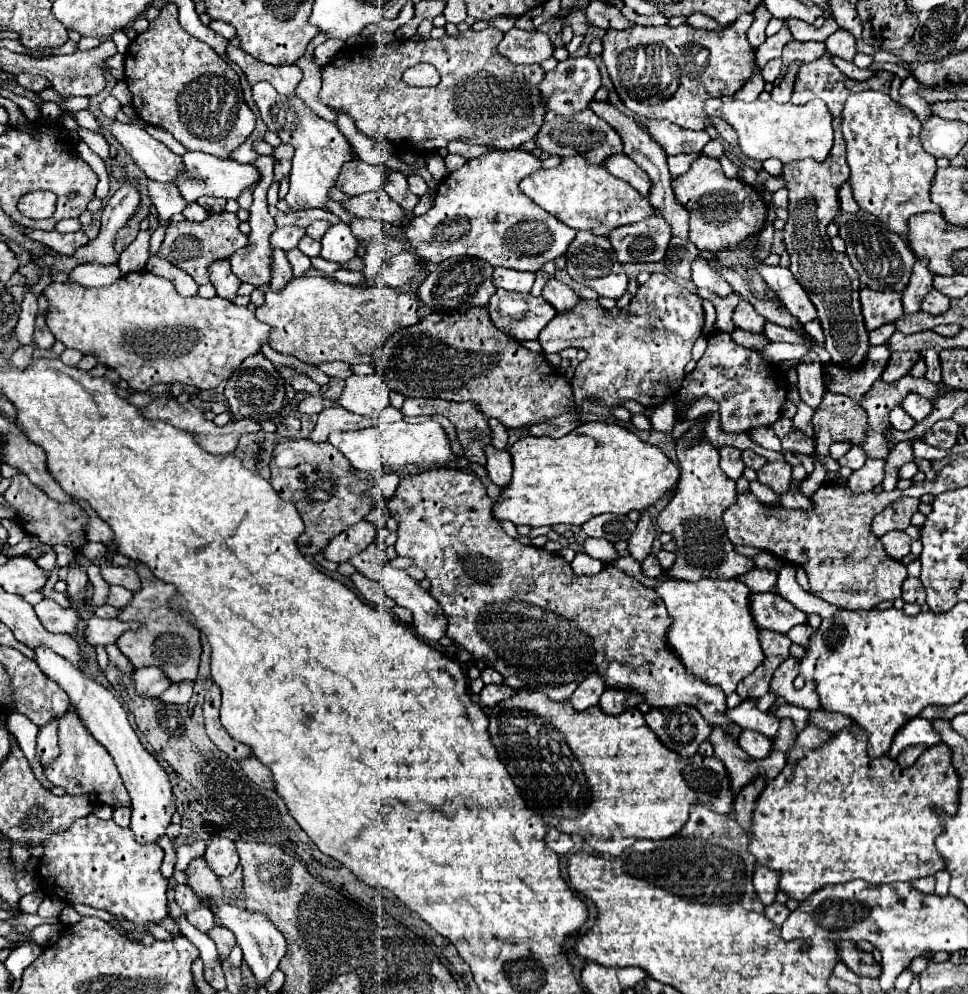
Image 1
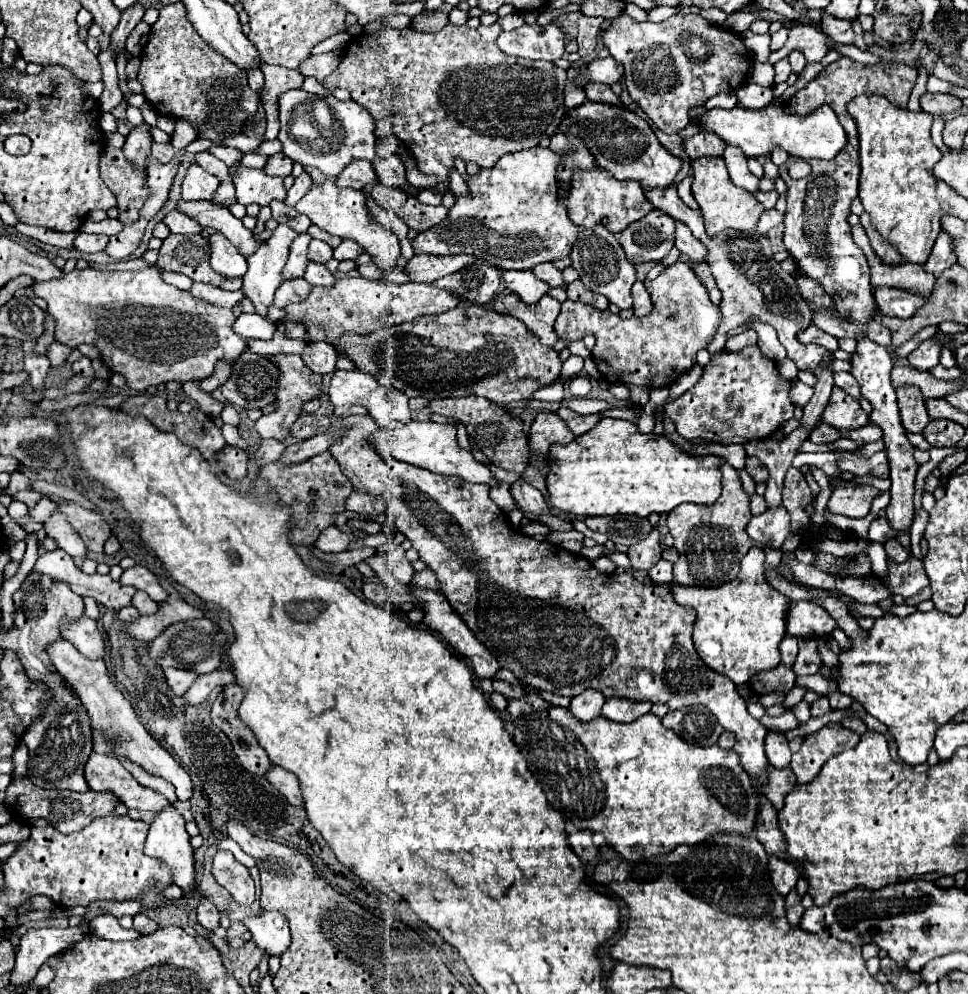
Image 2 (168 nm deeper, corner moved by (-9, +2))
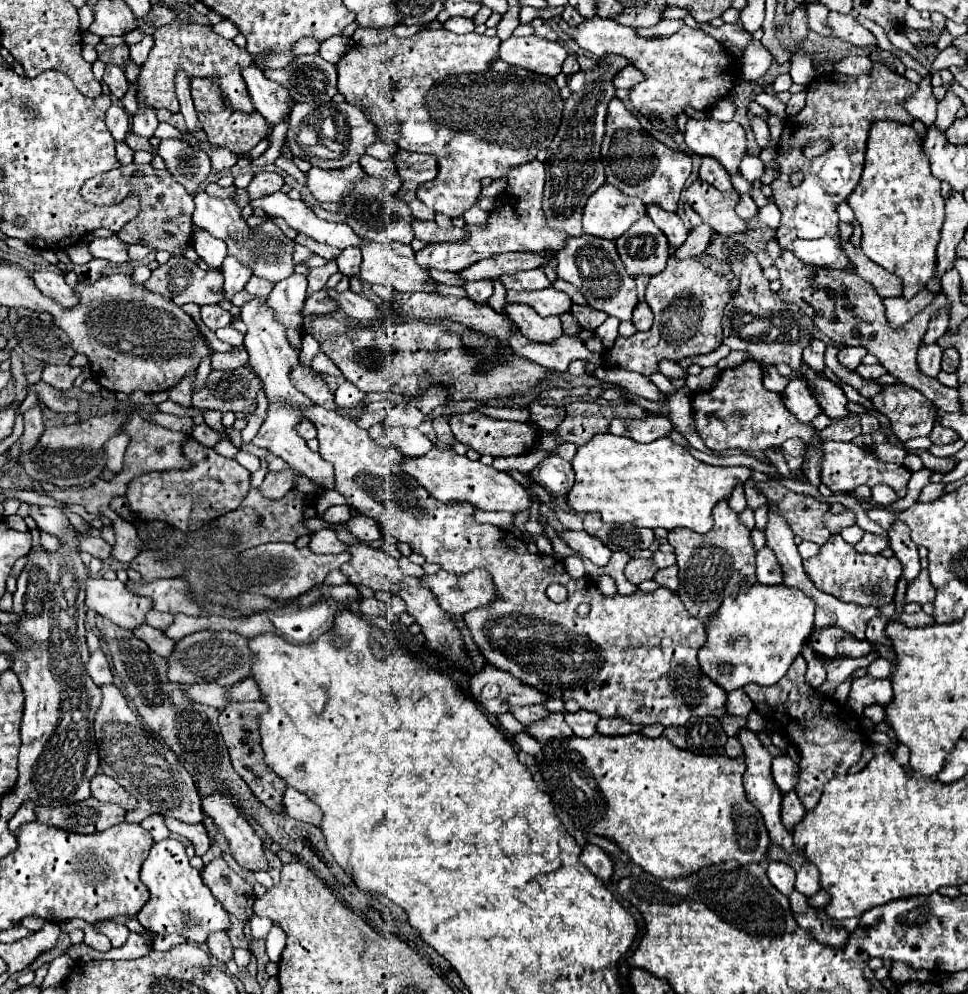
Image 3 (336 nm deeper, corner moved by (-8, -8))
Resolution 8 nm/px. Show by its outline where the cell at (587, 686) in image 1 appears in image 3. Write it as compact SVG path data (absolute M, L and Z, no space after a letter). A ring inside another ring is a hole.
M579 709L577 713L565 713L565 721L569 723L569 727L577 737L591 737L597 731L595 723L599 721L599 717L593 715L591 711Z

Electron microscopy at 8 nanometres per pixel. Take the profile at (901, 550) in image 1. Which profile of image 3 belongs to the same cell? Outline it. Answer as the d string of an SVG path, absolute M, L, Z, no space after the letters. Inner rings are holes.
M833 535L819 551L817 557L803 561L803 569L813 581L813 585L837 597L839 601L845 603L857 603L857 605L875 605L883 607L893 601L895 595L895 583L899 579L901 563L897 557L883 557L883 555L869 555L869 553L859 553L855 551L853 545L845 543L841 535Z

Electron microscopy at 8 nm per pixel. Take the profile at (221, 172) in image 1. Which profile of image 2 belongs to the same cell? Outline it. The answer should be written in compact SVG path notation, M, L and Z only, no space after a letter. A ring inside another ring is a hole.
M240 165L236 175L230 177L236 187L236 199L242 205L270 205L274 199L286 199L286 187L282 183L282 177L270 177L262 169L246 169Z

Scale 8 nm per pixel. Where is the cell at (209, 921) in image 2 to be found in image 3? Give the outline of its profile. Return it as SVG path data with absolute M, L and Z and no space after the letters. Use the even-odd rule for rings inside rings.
M225 931L211 933L207 937L207 947L209 947L211 955L217 957L221 963L225 963L225 961L229 961L233 957L233 945L231 945L231 941L229 941Z

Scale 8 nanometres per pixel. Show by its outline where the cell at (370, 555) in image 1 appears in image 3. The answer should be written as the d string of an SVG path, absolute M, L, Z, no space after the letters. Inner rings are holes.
M401 557L397 563L399 563L399 569L401 569L405 575L413 575L413 577L421 577L421 575L423 575L423 569L421 569L419 565L411 563L407 557Z

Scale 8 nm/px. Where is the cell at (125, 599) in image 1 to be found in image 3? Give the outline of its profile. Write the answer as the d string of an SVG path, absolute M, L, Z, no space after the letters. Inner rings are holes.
M151 609L151 611L147 611L147 615L145 615L145 623L151 625L151 627L155 627L155 629L165 629L169 623L173 623L173 615Z

